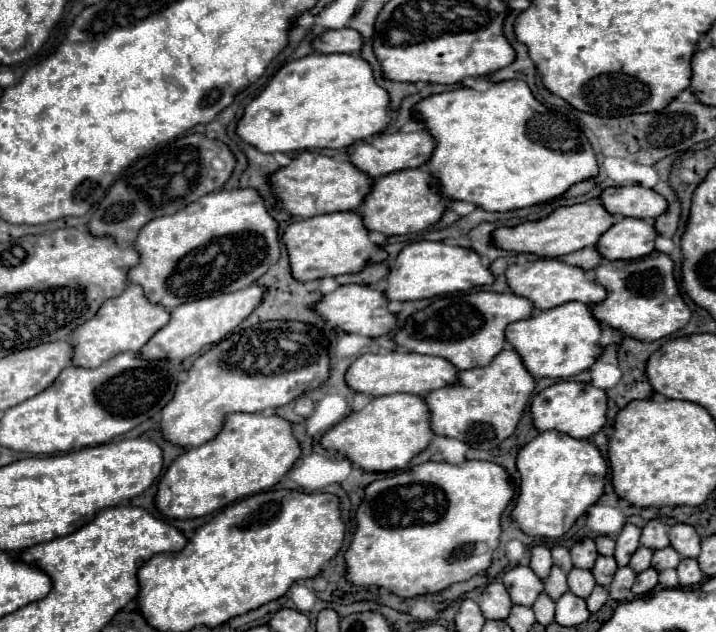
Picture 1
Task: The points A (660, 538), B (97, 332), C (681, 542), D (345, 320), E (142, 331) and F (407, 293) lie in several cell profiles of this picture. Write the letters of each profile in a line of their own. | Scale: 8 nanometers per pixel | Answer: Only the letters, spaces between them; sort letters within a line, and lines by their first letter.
A
B E
C
D
F

